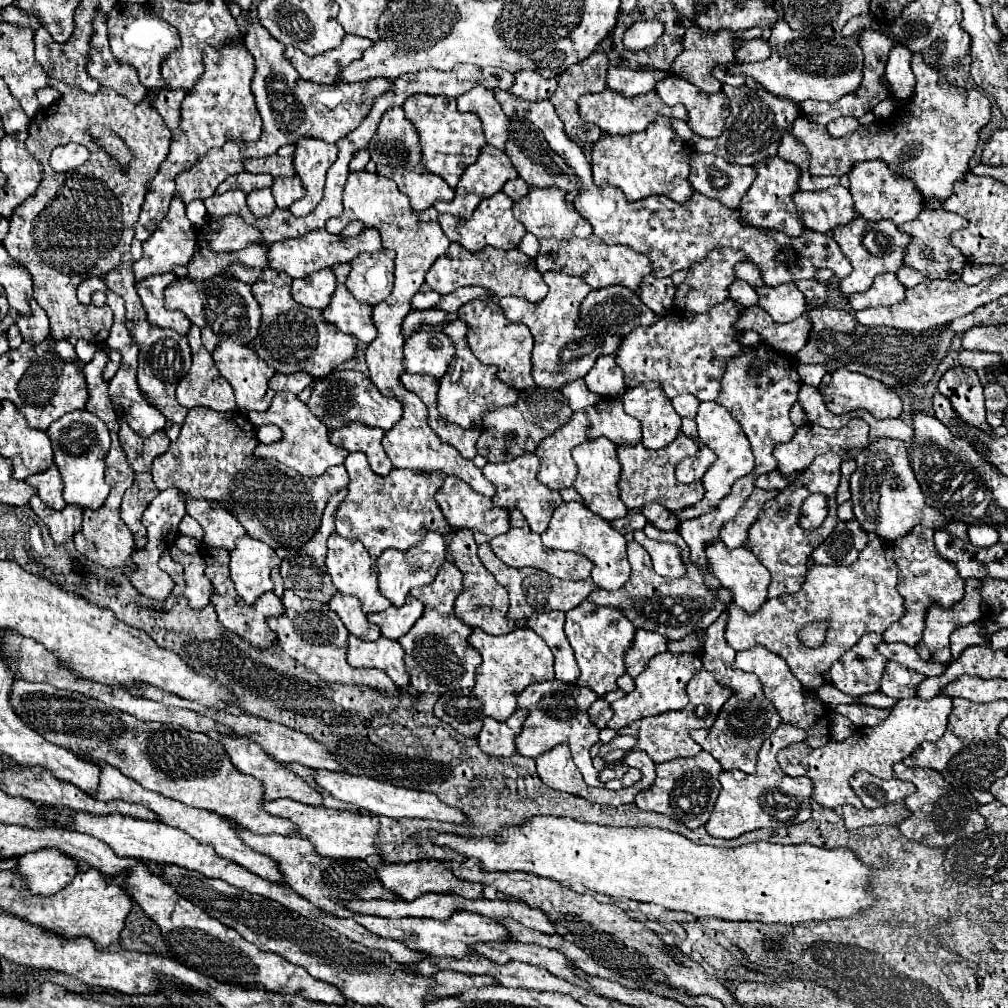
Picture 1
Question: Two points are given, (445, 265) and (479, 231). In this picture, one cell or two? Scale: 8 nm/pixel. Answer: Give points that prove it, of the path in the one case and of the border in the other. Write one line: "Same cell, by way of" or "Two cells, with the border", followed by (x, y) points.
Two cells, with the border (452, 244), (459, 244), (471, 253), (480, 253), (488, 246), (504, 250), (518, 248)

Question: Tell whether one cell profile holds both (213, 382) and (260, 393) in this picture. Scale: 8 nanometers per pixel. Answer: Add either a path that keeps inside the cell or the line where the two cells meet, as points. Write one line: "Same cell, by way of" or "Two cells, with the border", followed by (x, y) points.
Two cells, with the border (212, 352), (216, 368), (219, 370), (219, 373), (229, 382), (229, 385), (231, 385), (231, 387), (233, 388), (234, 400), (237, 404), (237, 410)

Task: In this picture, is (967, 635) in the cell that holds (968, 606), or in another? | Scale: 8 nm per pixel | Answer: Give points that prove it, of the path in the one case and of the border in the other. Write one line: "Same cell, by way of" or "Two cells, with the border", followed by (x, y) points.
Two cells, with the border (946, 665), (952, 657), (950, 650), (950, 637), (952, 633), (955, 630), (959, 629), (960, 627), (982, 620)

